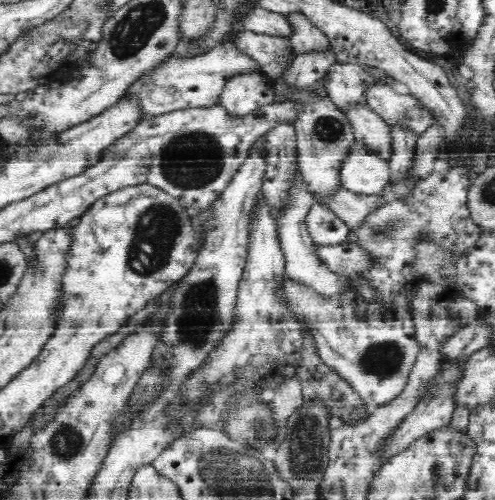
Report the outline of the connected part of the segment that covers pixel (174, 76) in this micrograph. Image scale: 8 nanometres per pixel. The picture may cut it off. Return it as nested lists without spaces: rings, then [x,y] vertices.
[[[231,39],[218,44],[213,50],[190,59],[163,62],[154,73],[145,75],[131,87],[129,93],[139,93],[139,100],[146,117],[170,113],[189,107],[218,105],[229,79],[242,74],[264,74],[262,64],[244,53]]]

